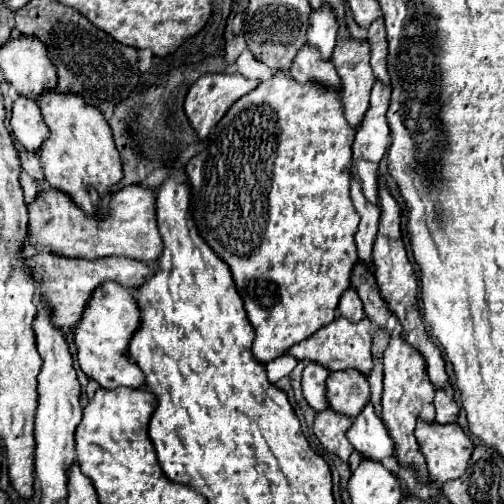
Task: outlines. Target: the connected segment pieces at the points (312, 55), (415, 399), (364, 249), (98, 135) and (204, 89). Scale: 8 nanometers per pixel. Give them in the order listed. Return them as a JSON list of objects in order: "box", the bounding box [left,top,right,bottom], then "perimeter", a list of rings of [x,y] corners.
[{"box":[290,44,340,90],"perimeter":[[[304,44],[298,50],[298,54],[292,62],[290,74],[298,82],[316,80],[316,82],[322,82],[324,86],[336,86],[340,90],[340,78],[334,70],[334,64],[330,60],[322,60],[320,52],[316,52],[316,48],[312,48],[312,44]]]},{"box":[382,326,434,484],"perimeter":[[[396,326],[390,334],[390,344],[384,352],[384,394],[382,394],[382,420],[388,426],[388,432],[396,444],[396,458],[404,466],[416,466],[420,484],[428,480],[428,468],[424,462],[424,456],[420,452],[420,446],[414,436],[414,428],[418,422],[418,416],[422,420],[432,422],[434,420],[434,384],[428,380],[426,374],[426,360],[424,356],[412,348],[402,338],[402,326]]]},{"box":[350,180,378,268],"perimeter":[[[352,180],[352,190],[350,190],[352,202],[360,214],[360,226],[356,232],[356,250],[358,250],[358,260],[364,262],[364,266],[368,264],[368,268],[372,268],[372,240],[378,232],[378,206],[370,204],[366,200],[366,196],[362,194],[362,188],[358,184],[358,180]]]},{"box":[38,92,122,214],"perimeter":[[[46,92],[38,106],[44,122],[50,128],[50,138],[40,150],[40,162],[44,176],[52,188],[68,194],[78,208],[86,214],[94,214],[96,206],[90,200],[88,188],[94,188],[102,198],[122,180],[122,160],[114,144],[112,128],[98,108],[92,108],[80,100],[80,96],[64,96],[60,92]]]},{"box":[184,74,256,140],"perimeter":[[[206,74],[200,76],[190,88],[184,98],[184,112],[190,120],[190,126],[196,130],[200,140],[206,140],[210,130],[218,124],[218,120],[228,112],[228,108],[242,98],[242,94],[248,94],[252,88],[256,88],[256,80],[246,80],[240,74]]]}]

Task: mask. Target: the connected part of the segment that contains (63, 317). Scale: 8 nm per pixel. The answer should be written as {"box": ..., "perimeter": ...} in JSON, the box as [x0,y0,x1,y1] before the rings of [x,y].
{"box":[26,252,156,328],"perimeter":[[[38,252],[32,258],[26,258],[26,264],[38,282],[40,294],[46,296],[46,300],[52,306],[52,322],[58,328],[72,328],[80,322],[82,312],[92,298],[92,292],[100,288],[104,282],[112,280],[118,282],[124,288],[130,288],[132,292],[138,290],[146,278],[156,274],[156,266],[148,266],[138,260],[124,260],[124,258],[98,258],[98,260],[84,260],[84,258],[66,258],[54,252]]]}

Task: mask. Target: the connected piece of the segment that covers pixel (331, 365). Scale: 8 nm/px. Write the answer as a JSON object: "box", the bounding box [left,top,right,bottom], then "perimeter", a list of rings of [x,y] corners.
{"box":[288,318,374,374],"perimeter":[[[338,318],[332,324],[320,328],[312,338],[308,338],[300,344],[294,344],[288,350],[288,354],[292,354],[296,360],[320,364],[330,372],[344,370],[344,368],[356,368],[362,374],[368,374],[374,366],[372,354],[370,354],[370,344],[372,344],[372,322],[368,318],[362,318],[356,324],[346,318]]]}

